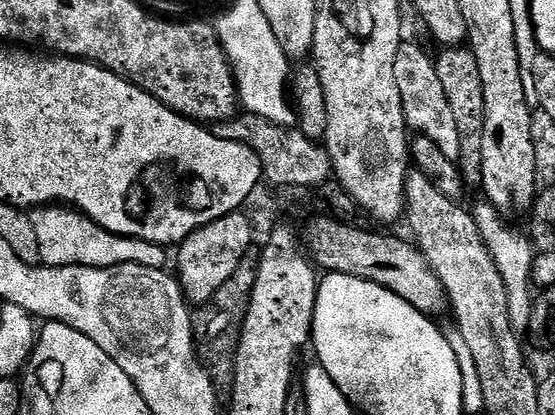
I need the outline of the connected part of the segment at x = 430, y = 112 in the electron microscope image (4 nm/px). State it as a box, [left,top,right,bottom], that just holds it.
[395,42,460,160]

